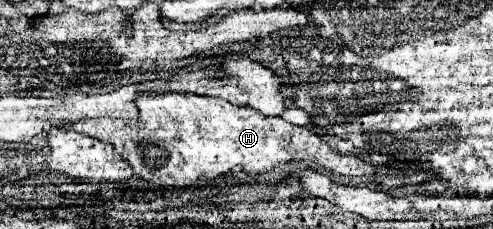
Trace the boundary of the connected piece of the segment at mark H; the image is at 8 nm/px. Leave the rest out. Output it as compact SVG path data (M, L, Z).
M144 94L138 100L138 108L140 120L136 124L128 124L127 119L94 118L65 123L59 128L112 144L134 168L136 176L176 188L200 178L216 178L236 168L248 174L262 174L292 160L304 160L322 172L368 176L368 164L358 156L338 154L314 130L294 126L284 118L258 114L250 106L234 106L222 98L194 94Z

